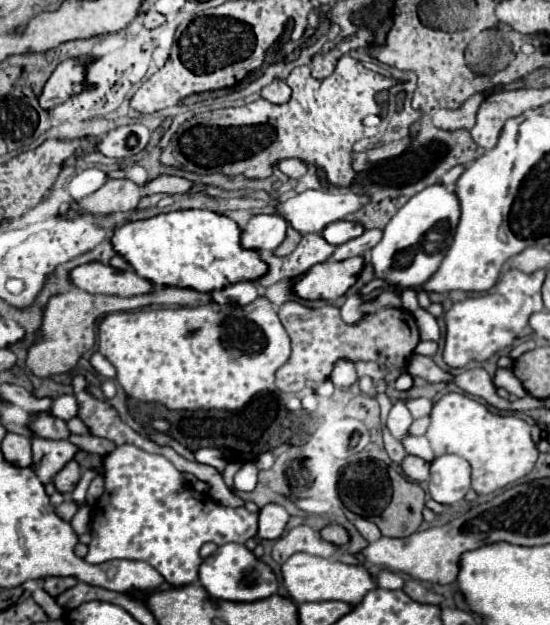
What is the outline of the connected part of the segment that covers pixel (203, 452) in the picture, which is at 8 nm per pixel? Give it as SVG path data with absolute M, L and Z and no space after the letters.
M203 447L203 449L199 449L199 451L195 453L195 459L197 459L199 463L213 465L219 473L221 473L223 467L225 467L225 459L223 459L223 455L221 455L217 449L213 449L213 447Z

